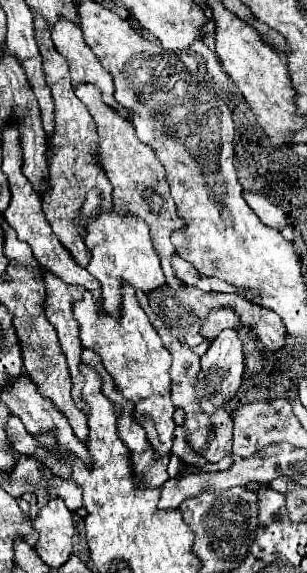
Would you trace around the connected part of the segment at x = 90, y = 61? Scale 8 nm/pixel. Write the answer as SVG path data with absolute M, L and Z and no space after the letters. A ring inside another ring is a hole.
M60 17L56 25L52 27L52 41L56 50L63 55L69 65L72 85L78 83L94 83L102 89L102 99L110 107L114 107L124 119L130 119L130 113L116 103L114 99L114 85L112 75L100 65L98 57L92 53L92 49L84 43L82 31L74 21L68 21L66 17Z

